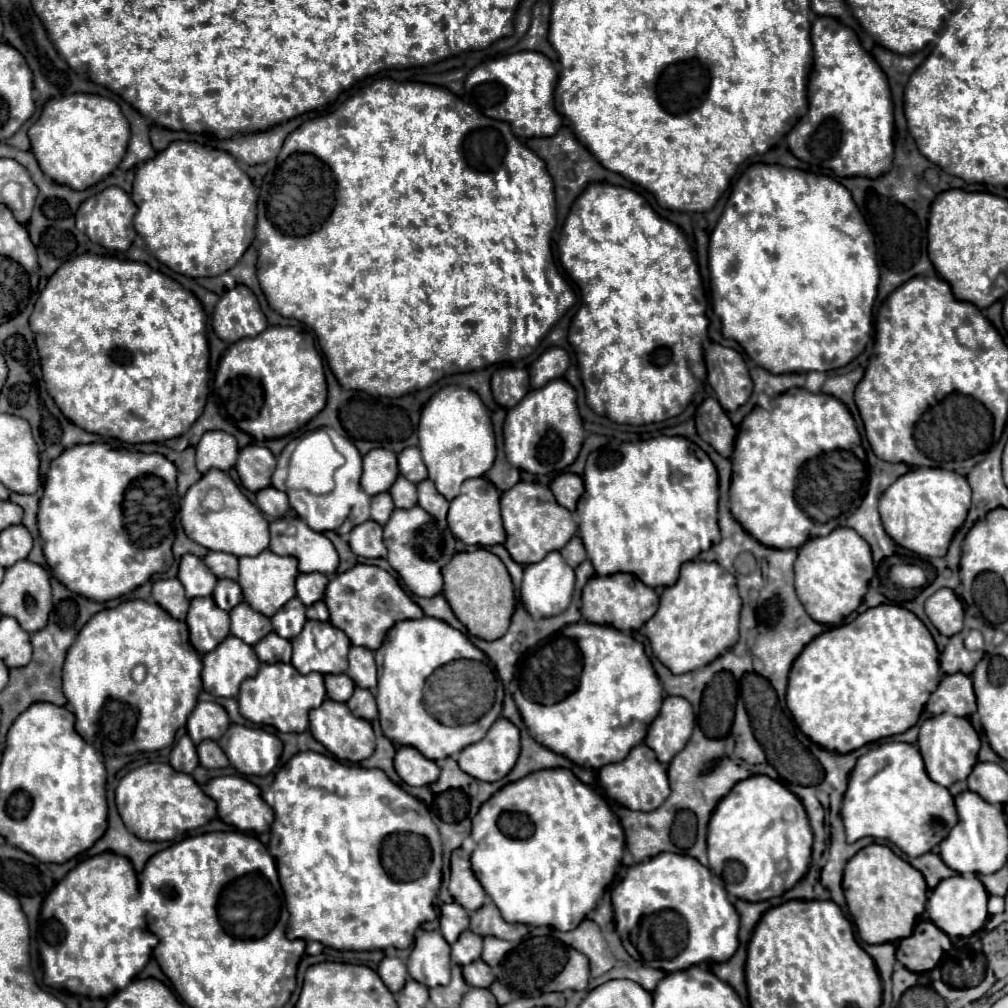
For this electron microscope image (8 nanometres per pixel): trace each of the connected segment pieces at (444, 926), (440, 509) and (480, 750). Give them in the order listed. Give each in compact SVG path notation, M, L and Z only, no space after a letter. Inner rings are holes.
M456 902L440 906L440 932L448 944L454 944L460 932L464 932L466 928L468 928L468 912L462 906L458 906Z
M422 480L418 484L418 506L422 506L430 516L438 520L446 520L448 500L442 494L438 494L436 486L430 480Z
M498 718L488 734L458 754L458 766L472 778L484 782L502 780L516 764L520 732L508 718Z

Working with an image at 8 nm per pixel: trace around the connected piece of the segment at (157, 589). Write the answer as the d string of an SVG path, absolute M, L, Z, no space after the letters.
M164 578L164 580L156 580L152 584L152 598L156 604L160 604L172 618L176 620L184 620L188 614L188 606L190 600L186 598L182 584L178 582L178 578Z

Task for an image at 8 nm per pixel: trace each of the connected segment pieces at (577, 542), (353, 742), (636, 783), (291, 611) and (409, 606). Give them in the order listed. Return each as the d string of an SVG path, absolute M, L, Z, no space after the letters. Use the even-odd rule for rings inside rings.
M574 536L574 538L560 550L560 554L562 554L562 558L566 560L566 564L572 566L572 568L576 568L580 562L586 560L586 550L584 550L584 544L582 544L582 540L580 540L578 536Z
M326 698L322 702L322 706L310 710L310 732L320 744L326 746L328 752L332 752L336 758L348 760L348 762L366 760L368 756L372 756L372 752L376 748L376 736L374 736L370 722L350 714L346 704L334 702L330 698Z
M646 744L634 746L634 750L630 750L630 754L622 762L602 766L600 768L600 784L612 800L616 800L618 804L622 804L630 810L640 810L640 812L656 810L670 796L666 766L658 762L656 754Z
M298 598L286 602L286 606L282 606L282 610L278 610L272 616L274 632L286 640L296 638L302 632L304 622L306 622L306 606Z
M356 564L354 568L332 576L326 586L324 602L330 612L330 624L346 632L354 646L364 646L370 650L378 650L394 622L424 616L422 608L402 590L394 576L368 564Z

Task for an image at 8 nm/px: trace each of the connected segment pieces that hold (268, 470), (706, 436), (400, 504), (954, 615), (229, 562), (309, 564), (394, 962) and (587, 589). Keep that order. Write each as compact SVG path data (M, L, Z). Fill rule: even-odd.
M250 444L240 450L236 470L242 486L246 490L258 492L272 482L272 474L276 470L276 456L266 446Z
M706 398L697 411L696 429L699 436L724 458L732 456L736 428L716 398Z
M398 476L394 486L390 488L390 494L394 498L396 508L412 508L416 504L416 484L406 480L404 476Z
M940 588L926 600L926 616L944 636L954 636L962 630L962 604L950 588Z
M208 552L204 556L206 566L212 570L216 578L238 578L238 558L228 552Z
M288 514L284 518L278 518L278 520L272 520L270 522L270 550L274 554L280 554L280 556L294 556L298 560L298 570L300 572L322 572L322 574L334 574L336 568L338 568L338 554L332 546L332 542L316 532L316 530L310 530L298 516L294 514Z
M386 956L378 964L378 974L380 974L382 982L386 982L390 992L398 992L404 986L406 976L408 976L406 964L400 958L396 958L396 956Z
M618 572L612 576L592 576L582 590L582 608L580 608L582 616L588 622L614 626L620 632L638 630L646 620L654 616L656 610L658 610L658 594L654 592L654 588L634 578L634 574Z

